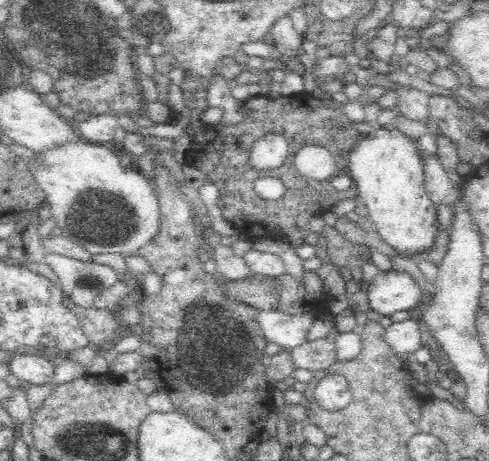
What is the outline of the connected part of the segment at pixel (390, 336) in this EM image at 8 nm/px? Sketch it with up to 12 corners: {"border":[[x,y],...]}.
{"border":[[418,318],[387,326],[384,340],[397,354],[423,347]]}

